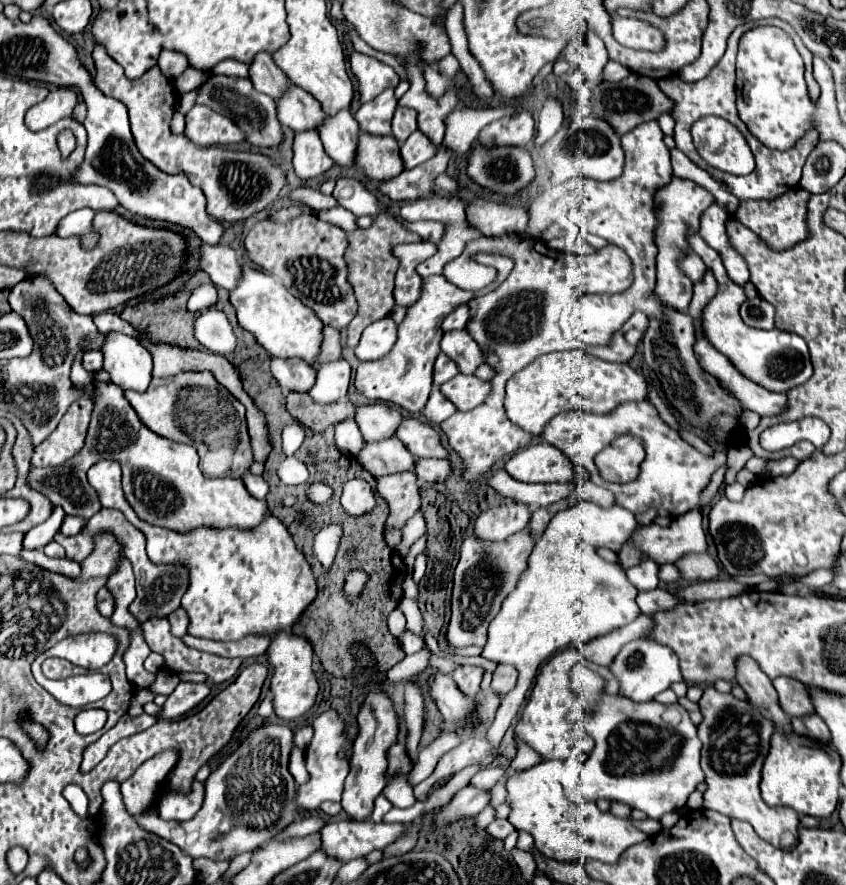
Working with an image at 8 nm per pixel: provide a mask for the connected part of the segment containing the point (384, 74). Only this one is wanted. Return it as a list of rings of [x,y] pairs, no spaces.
[[[352,52],[350,64],[360,86],[362,102],[368,102],[386,88],[396,88],[400,84],[400,76],[396,74],[396,70],[372,56]]]

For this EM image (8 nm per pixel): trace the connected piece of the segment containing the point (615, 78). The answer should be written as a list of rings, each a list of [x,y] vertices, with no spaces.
[[[608,60],[608,64],[606,64],[604,70],[602,70],[602,80],[604,80],[604,82],[620,82],[620,80],[624,80],[628,74],[630,74],[628,68],[620,66],[620,64],[614,62],[614,60]]]

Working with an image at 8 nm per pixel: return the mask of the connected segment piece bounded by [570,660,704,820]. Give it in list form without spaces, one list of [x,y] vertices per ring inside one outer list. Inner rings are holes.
[[[584,660],[570,672],[570,688],[586,708],[594,708],[592,714],[584,714],[582,724],[596,742],[590,758],[584,762],[574,794],[594,802],[598,798],[608,798],[610,802],[620,800],[656,820],[666,812],[680,810],[690,792],[696,790],[696,784],[704,782],[704,772],[700,768],[702,742],[698,740],[696,726],[686,708],[678,702],[632,702],[608,694],[604,678],[590,670]]]

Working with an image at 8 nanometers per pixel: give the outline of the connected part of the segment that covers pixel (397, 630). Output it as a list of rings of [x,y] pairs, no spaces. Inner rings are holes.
[[[394,610],[388,618],[388,626],[390,626],[390,632],[394,634],[394,638],[400,638],[402,632],[406,630],[406,618],[402,614],[402,610]]]

